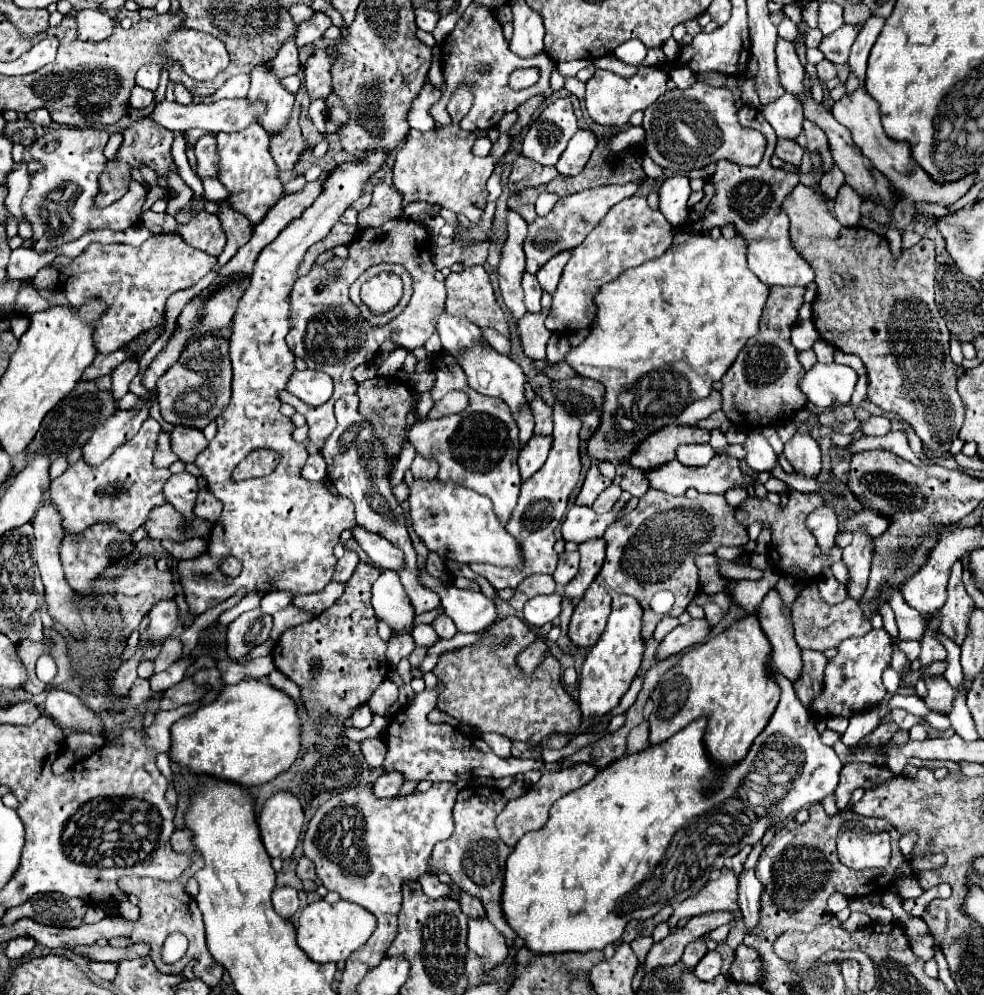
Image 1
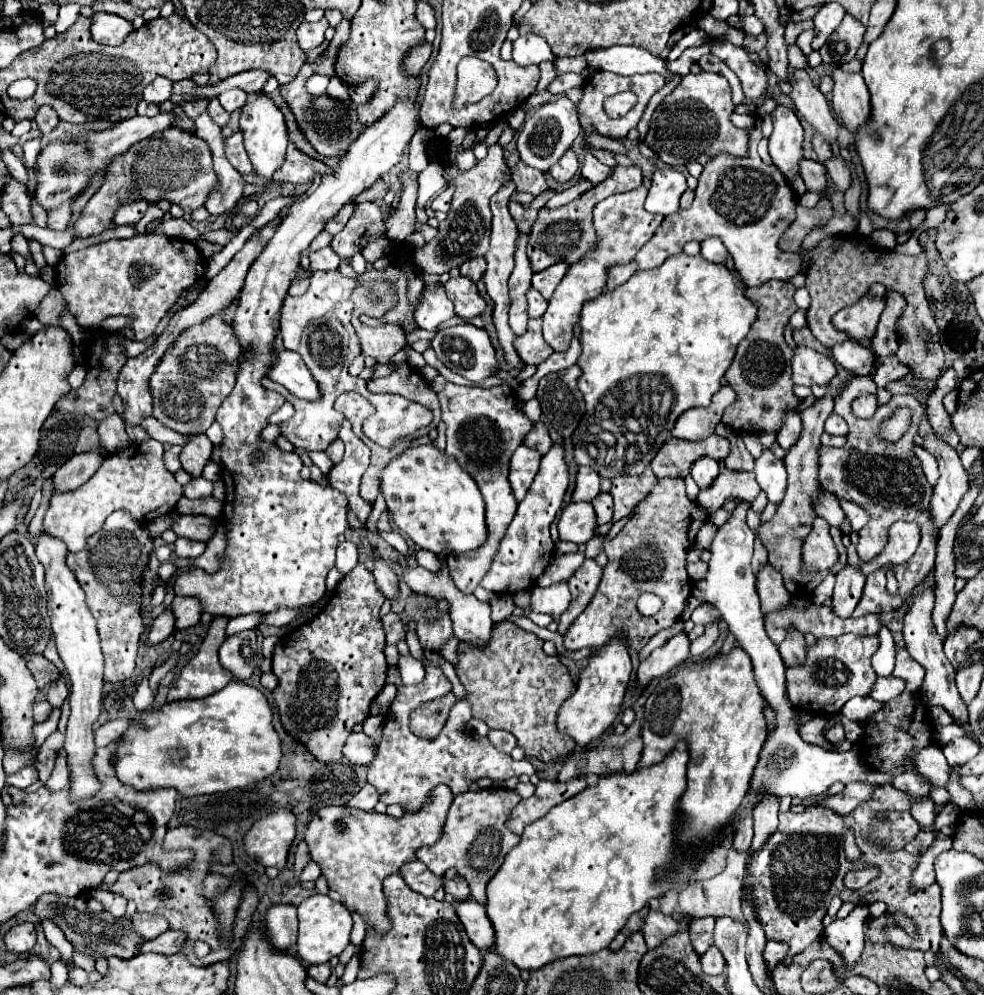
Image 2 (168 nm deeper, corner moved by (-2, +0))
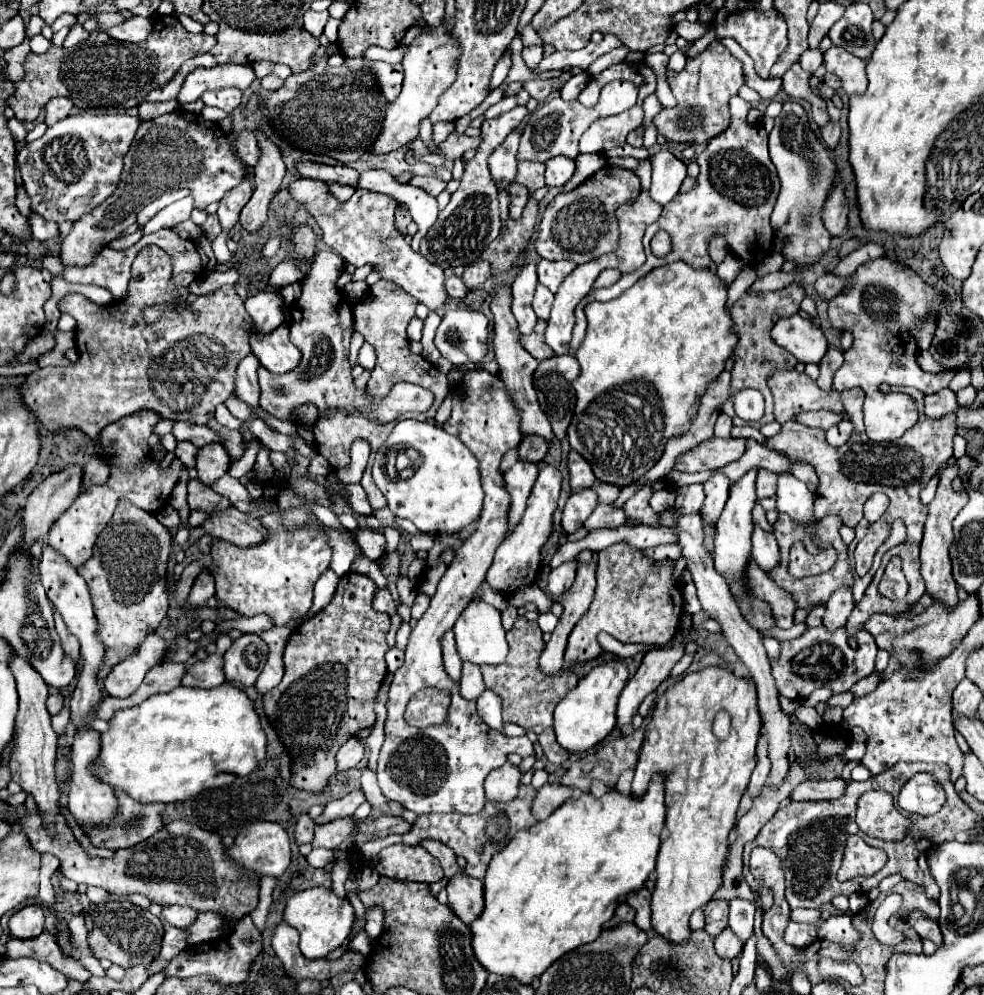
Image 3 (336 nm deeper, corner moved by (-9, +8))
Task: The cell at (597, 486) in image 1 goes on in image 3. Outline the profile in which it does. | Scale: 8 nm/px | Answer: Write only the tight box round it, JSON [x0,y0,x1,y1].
[567,449,595,491]

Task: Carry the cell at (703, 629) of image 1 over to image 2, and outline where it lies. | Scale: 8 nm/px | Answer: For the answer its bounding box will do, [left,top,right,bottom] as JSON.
[638,633,690,687]

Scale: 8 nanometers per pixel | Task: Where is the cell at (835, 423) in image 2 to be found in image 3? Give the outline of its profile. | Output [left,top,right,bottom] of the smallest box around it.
[795,411,845,429]

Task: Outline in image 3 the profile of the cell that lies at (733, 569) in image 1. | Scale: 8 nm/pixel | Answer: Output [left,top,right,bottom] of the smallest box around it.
[642,544,681,561]

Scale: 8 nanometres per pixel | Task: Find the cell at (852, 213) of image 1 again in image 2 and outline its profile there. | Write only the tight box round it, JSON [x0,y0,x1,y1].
[826,155,852,191]

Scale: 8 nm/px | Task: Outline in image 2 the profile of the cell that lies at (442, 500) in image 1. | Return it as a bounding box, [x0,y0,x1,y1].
[380,444,486,553]

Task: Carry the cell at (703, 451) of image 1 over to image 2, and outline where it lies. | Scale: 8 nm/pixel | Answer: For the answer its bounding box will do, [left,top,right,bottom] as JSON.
[690,457,718,489]

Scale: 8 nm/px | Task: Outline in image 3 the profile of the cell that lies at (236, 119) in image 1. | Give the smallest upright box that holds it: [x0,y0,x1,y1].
[15,113,139,221]

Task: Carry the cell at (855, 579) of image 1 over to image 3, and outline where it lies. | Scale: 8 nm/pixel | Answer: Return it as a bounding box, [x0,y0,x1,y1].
[823,587,853,631]

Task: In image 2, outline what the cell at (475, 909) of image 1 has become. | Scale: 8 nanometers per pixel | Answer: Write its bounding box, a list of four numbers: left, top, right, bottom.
[444,875,470,903]

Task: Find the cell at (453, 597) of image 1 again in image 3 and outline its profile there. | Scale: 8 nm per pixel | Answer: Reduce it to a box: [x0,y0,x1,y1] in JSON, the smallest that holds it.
[453,601,507,665]

